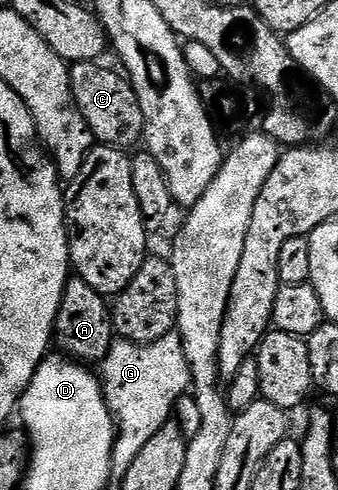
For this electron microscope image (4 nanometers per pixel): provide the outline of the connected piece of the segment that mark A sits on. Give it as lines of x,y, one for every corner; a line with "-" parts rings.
72,275
67,279
64,295
58,308
58,318
54,324
53,340
67,358
94,367
105,360
116,340
114,314
107,298
101,297
84,279

